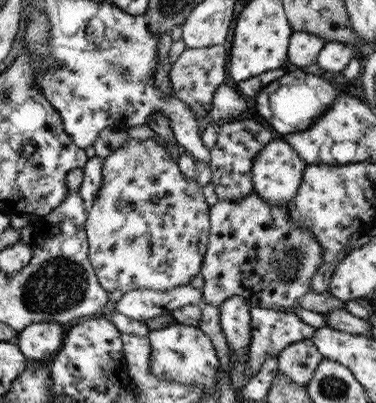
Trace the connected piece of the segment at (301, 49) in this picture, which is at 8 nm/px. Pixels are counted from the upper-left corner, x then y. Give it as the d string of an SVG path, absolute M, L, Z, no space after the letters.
M293 31L288 38L286 58L290 68L312 66L316 63L318 51L326 44L326 39L304 31Z

